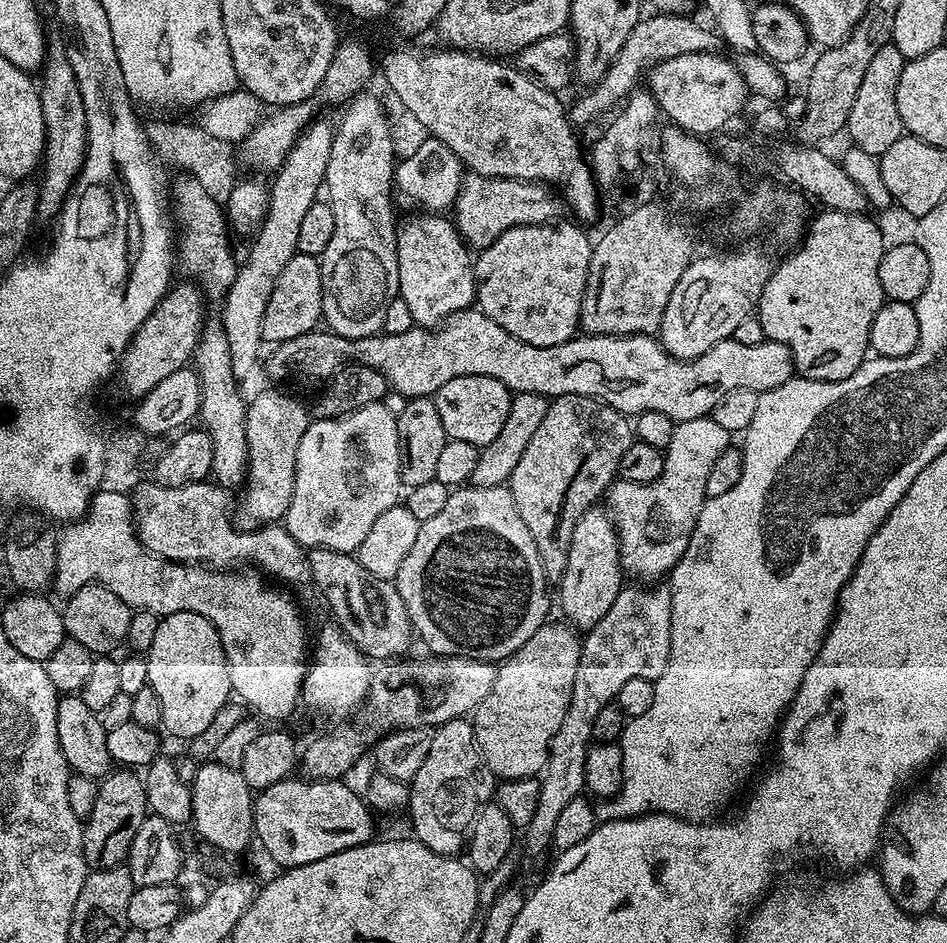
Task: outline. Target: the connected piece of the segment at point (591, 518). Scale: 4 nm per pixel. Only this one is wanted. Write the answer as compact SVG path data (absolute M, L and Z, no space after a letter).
M600 506L587 508L582 518L578 518L578 526L574 526L566 570L558 581L563 619L580 630L602 622L602 618L606 618L606 610L614 606L614 598L618 598L625 580L625 573L620 567L620 543L611 515Z

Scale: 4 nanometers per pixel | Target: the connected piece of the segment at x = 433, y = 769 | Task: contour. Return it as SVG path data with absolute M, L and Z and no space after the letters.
M461 718L439 725L431 733L430 750L418 774L407 785L406 811L412 819L411 835L434 854L459 857L466 848L466 833L476 813L493 799L498 787L476 744L471 719Z

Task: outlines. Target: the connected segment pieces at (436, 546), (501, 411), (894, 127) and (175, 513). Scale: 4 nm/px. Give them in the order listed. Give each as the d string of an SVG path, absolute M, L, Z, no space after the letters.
M461 486L449 491L446 507L435 518L421 523L418 538L410 549L410 554L406 554L406 559L402 561L394 583L406 606L419 643L421 640L429 648L432 656L465 656L471 660L503 662L509 656L513 656L526 642L526 638L530 638L530 634L537 632L549 619L548 587L550 587L550 581L548 574L542 566L542 558L538 558L538 546L534 542L534 534L530 534L526 522L522 522L522 514L518 514L518 506L514 502L511 491L504 486L490 486L489 488Z
M463 376L450 378L446 386L442 386L434 397L438 406L438 418L442 418L442 426L448 439L458 442L470 442L475 448L484 448L506 426L506 414L510 414L510 402L513 393L498 378L485 376Z
M887 44L878 50L878 54L874 54L874 59L870 62L870 66L866 70L866 74L862 74L862 86L858 86L858 95L854 98L854 106L850 110L850 118L846 133L848 139L853 145L860 147L874 157L881 157L886 154L886 150L890 150L890 146L894 146L894 142L898 142L898 138L905 135L904 123L898 114L898 78L902 78L902 70L906 61L902 50L898 50L898 46Z
M141 482L130 496L136 536L142 546L167 560L203 562L207 567L221 570L255 566L276 582L285 580L288 584L300 584L307 581L308 557L288 529L274 523L265 524L263 528L241 530L234 526L234 512L228 509L228 500L224 496L227 496L225 489L215 482L197 482L177 488Z

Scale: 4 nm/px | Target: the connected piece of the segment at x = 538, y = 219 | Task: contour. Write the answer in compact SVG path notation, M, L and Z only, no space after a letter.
M468 172L458 190L454 223L456 231L466 241L469 249L479 250L490 246L502 233L519 224L551 224L559 221L560 211L565 211L565 208L563 199L543 182L511 180Z

